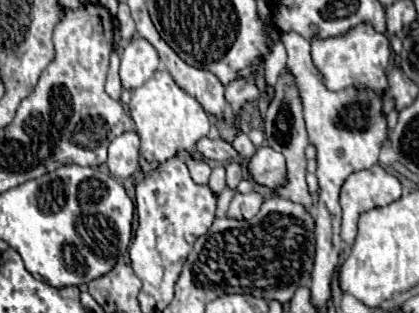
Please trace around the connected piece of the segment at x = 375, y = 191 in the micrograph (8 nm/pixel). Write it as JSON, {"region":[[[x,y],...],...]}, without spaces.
{"region":[[[380,165],[352,173],[340,191],[342,205],[342,241],[352,245],[356,239],[358,217],[374,207],[388,205],[396,201],[402,193],[400,181],[388,175]]]}

